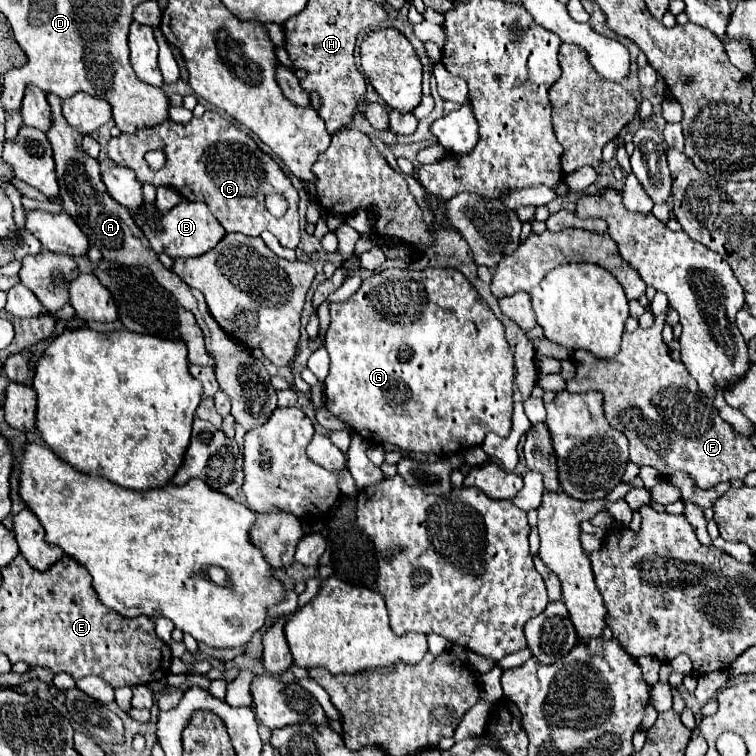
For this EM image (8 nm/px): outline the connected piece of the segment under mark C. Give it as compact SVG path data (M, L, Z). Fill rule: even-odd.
M205 111L203 117L191 119L187 125L167 121L155 127L147 127L135 133L121 133L107 143L107 157L117 165L125 165L135 171L141 183L153 183L155 187L167 185L177 189L187 201L203 201L211 213L229 233L245 233L259 237L263 231L271 231L283 247L295 249L301 237L297 215L297 191L281 167L259 149L251 135L231 125L215 111ZM149 149L161 149L167 153L167 165L161 171L149 171L143 155ZM269 193L281 193L287 201L287 213L273 217L265 207Z

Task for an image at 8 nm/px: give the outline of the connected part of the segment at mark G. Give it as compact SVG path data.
M383 269L373 273L363 281L359 291L351 295L343 303L331 303L331 323L325 335L325 349L331 357L331 369L325 379L327 403L325 407L339 417L343 423L353 427L357 435L365 441L373 443L389 443L403 451L419 451L419 453L435 453L439 457L453 455L457 451L479 445L487 433L497 433L499 437L507 437L511 431L511 413L513 413L513 379L515 367L511 359L511 349L505 341L503 323L493 315L487 303L479 297L477 289L469 283L469 279L457 269Z

